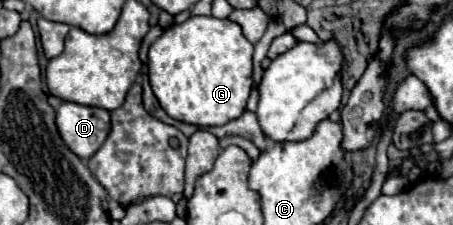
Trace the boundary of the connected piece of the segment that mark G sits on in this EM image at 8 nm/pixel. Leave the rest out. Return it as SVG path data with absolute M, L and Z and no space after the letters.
M190 16L182 24L172 24L158 36L148 50L148 74L154 96L168 116L194 124L200 128L222 126L236 120L246 110L252 88L252 54L254 46L244 38L242 28L232 20L218 20L214 16Z

